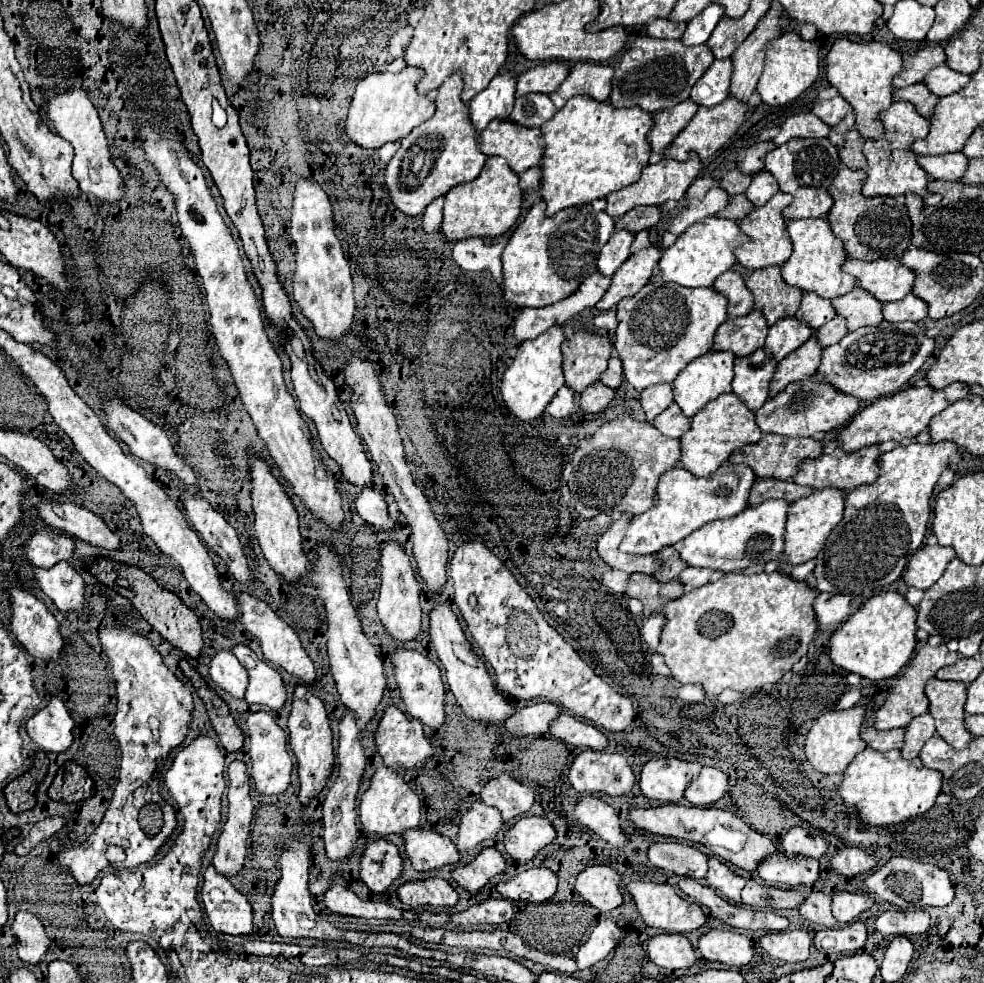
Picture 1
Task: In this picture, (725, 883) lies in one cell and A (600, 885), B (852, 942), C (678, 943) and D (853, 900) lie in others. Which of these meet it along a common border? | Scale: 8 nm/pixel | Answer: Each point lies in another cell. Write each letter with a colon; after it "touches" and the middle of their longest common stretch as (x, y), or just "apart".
A: apart
B: apart
C: apart
D: apart

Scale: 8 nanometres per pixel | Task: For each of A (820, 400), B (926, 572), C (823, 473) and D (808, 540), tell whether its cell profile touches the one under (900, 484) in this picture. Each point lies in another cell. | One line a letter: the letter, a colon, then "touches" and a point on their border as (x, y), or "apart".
A: apart
B: touches (910, 558)
C: touches (874, 480)
D: touches (835, 526)

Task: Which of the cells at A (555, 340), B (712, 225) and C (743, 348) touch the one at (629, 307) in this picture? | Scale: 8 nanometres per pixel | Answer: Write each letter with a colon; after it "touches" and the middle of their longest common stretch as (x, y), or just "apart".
A: apart
B: touches (686, 286)
C: touches (716, 330)

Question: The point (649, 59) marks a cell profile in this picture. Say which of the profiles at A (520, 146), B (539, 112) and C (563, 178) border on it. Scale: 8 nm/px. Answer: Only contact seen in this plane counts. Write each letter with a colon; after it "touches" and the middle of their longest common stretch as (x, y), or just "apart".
A: apart
B: apart
C: touches (630, 107)

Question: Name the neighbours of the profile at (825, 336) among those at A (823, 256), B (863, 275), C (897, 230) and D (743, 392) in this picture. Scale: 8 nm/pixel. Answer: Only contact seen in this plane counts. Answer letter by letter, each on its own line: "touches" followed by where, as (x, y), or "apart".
A: apart
B: apart
C: apart
D: apart

